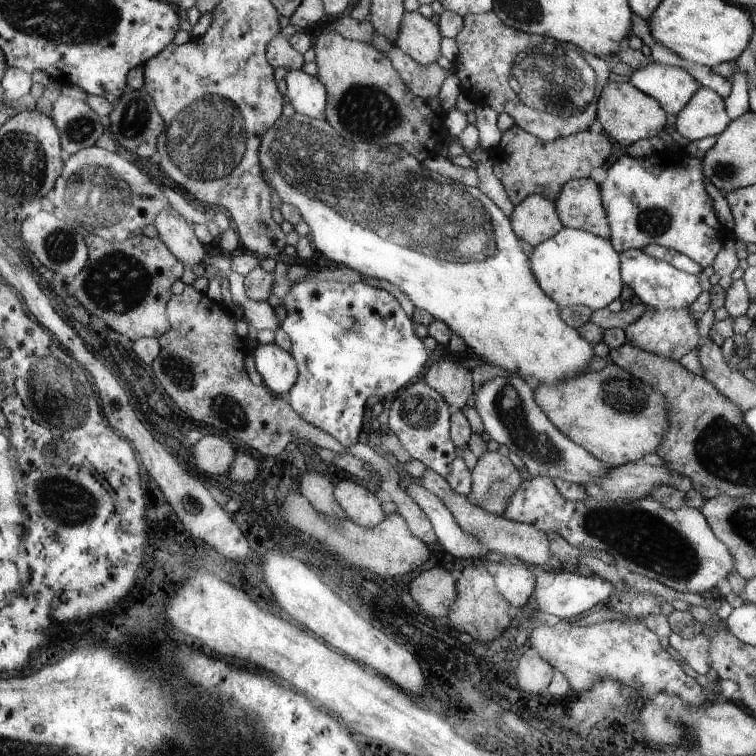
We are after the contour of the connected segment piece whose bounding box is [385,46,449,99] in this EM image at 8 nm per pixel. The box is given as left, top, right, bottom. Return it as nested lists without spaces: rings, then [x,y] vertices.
[[[396,46],[385,55],[389,56],[394,68],[397,69],[407,87],[415,95],[425,99],[438,97],[442,82],[446,80],[449,73],[440,67],[437,62],[421,65]]]

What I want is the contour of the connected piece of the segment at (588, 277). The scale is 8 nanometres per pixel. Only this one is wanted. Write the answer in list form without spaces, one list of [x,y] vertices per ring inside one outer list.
[[[564,227],[552,239],[536,245],[530,254],[530,264],[538,284],[560,308],[570,305],[592,310],[603,309],[620,299],[624,281],[621,277],[621,255],[610,240],[588,231]]]

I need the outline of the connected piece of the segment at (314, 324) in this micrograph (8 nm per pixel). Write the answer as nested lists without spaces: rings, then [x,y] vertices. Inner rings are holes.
[[[300,281],[293,284],[282,305],[287,309],[287,316],[281,322],[281,328],[290,337],[290,353],[296,358],[300,372],[297,383],[286,394],[287,399],[307,423],[333,436],[344,448],[350,448],[358,442],[368,398],[372,394],[384,398],[386,394],[407,386],[406,382],[412,378],[420,378],[420,372],[428,366],[430,352],[414,334],[414,326],[396,298],[390,292],[364,281]]]

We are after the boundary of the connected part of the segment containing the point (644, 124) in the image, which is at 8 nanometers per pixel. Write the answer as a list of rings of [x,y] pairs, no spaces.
[[[630,81],[606,84],[598,103],[599,129],[604,129],[610,138],[623,150],[640,139],[653,139],[664,130],[667,112],[654,97],[648,96]]]

